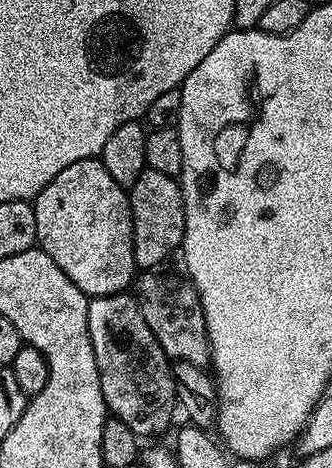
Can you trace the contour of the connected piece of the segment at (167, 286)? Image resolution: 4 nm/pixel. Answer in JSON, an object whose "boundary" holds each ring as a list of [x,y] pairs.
{"boundary":[[[145,271],[136,278],[135,298],[147,326],[159,341],[167,357],[202,367],[210,364],[209,336],[201,300],[192,281],[181,277],[164,277],[161,271]]]}

